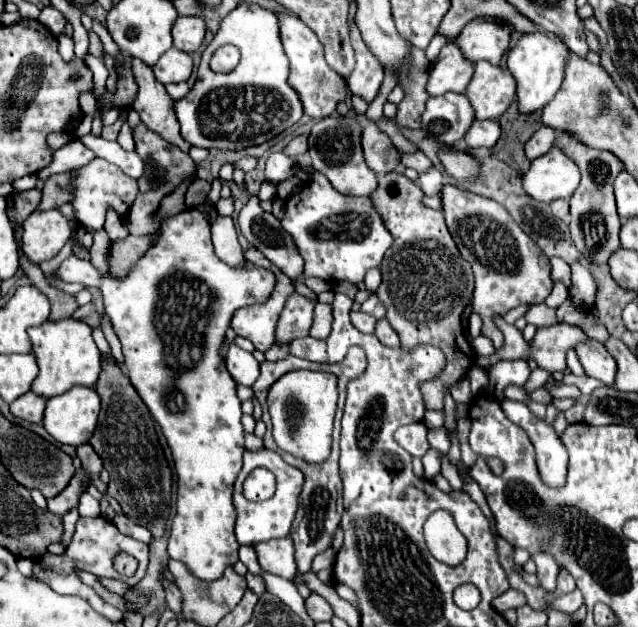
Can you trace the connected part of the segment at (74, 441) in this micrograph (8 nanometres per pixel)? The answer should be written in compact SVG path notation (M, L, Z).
M74 386L68 392L48 400L42 424L56 442L70 444L70 446L76 448L76 446L82 446L82 444L90 442L92 432L94 432L96 422L98 422L98 412L100 412L100 396L98 396L98 392L94 388Z

